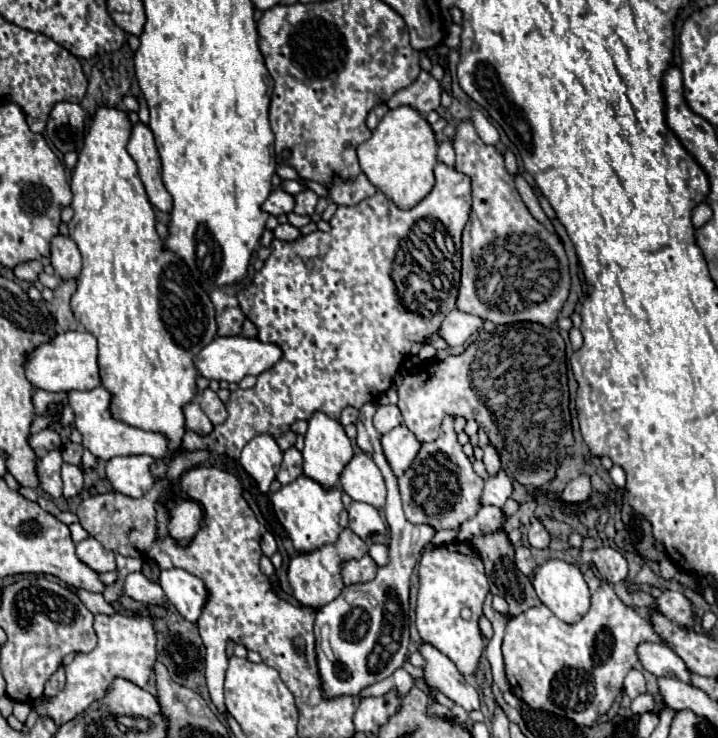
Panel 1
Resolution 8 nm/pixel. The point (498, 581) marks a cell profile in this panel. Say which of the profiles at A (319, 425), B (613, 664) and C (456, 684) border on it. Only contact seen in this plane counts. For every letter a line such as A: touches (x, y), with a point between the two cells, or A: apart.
A: apart
B: touches (525, 610)
C: apart

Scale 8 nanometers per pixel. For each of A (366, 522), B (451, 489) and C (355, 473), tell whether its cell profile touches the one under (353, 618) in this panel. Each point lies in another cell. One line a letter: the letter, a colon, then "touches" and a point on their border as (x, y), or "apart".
A: touches (386, 526)
B: touches (404, 513)
C: touches (386, 494)

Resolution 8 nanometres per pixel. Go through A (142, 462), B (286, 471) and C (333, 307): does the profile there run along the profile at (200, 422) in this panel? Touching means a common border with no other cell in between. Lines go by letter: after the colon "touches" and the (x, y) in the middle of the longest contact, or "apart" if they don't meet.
A: apart
B: apart
C: touches (198, 433)

